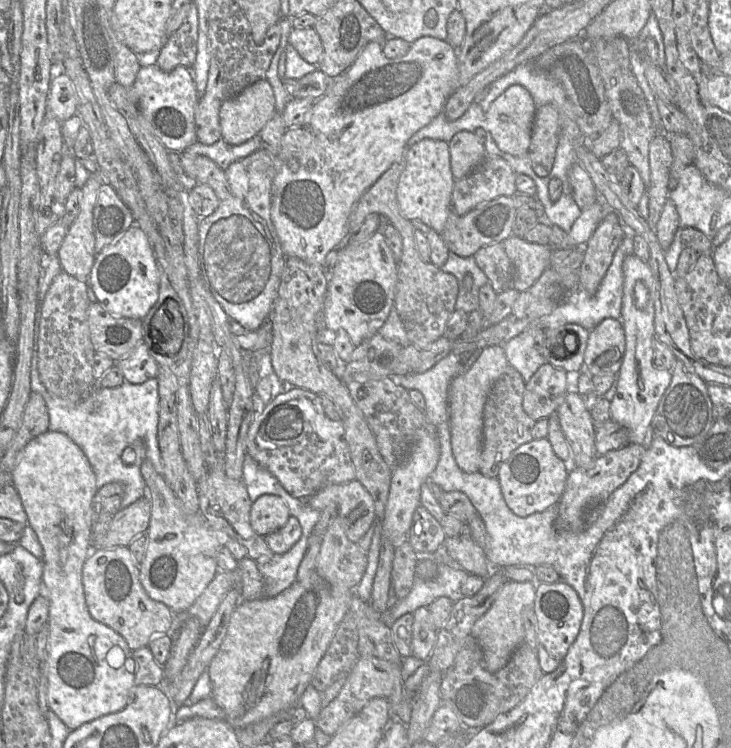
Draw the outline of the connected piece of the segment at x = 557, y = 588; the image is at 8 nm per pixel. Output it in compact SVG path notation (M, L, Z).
M566 582L536 583L532 609L537 619L536 654L544 674L558 668L580 631L583 606L577 592Z

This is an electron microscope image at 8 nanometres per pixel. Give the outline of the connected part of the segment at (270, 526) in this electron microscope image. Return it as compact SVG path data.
M264 494L252 502L250 523L253 530L264 537L281 529L290 517L284 500L273 494Z

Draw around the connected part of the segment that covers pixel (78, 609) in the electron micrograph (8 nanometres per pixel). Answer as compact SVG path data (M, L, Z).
M48 430L32 439L18 454L12 484L21 498L28 524L43 548L40 595L49 601L45 663L47 703L50 710L72 731L97 718L123 710L136 685L135 661L128 644L113 629L94 620L85 601L82 571L91 542L92 504L98 490L96 478L80 447L64 433Z

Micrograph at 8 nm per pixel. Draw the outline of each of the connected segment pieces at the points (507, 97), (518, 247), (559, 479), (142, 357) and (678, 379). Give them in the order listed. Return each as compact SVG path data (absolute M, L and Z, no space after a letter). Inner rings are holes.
M521 85L508 87L486 110L486 128L498 148L514 156L527 155L531 142L536 105L529 91Z
M511 235L502 242L514 267L511 288L519 292L529 289L549 267L552 249Z
M541 438L515 449L501 465L496 479L511 511L519 517L528 517L557 505L565 490L569 471L569 461L561 460L554 453L548 439Z
M144 342L138 344L132 352L116 362L126 382L141 384L148 379L156 378L159 364L150 355Z
M681 360L671 370L671 382L661 397L652 419L656 436L674 447L694 446L714 424L714 406L707 392L707 383Z

